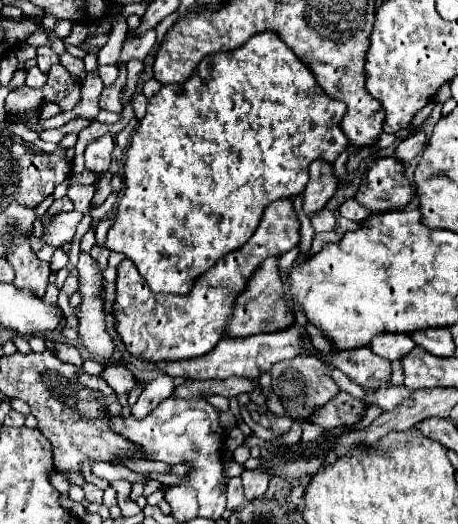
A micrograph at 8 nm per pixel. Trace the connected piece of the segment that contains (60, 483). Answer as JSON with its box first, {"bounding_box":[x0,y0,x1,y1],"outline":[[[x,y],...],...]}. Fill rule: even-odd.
{"bounding_box":[48,471,70,495],"outline":[[[50,471],[48,473],[48,481],[52,483],[52,487],[58,491],[58,493],[62,493],[62,495],[66,495],[68,493],[68,487],[70,487],[70,483],[60,475],[60,473],[56,473],[56,471]]]}

